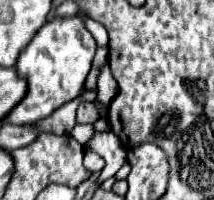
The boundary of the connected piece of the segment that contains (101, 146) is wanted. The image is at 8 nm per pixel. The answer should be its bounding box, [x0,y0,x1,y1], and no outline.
[87,132,127,184]

